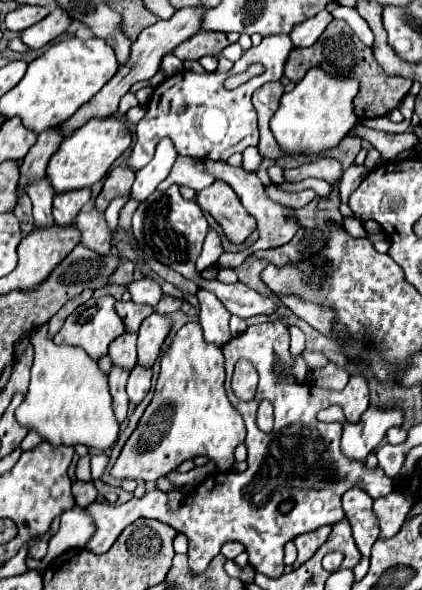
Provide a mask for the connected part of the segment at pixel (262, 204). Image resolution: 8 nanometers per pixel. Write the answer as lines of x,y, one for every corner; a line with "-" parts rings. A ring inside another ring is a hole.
194,159
194,161
200,163
200,165
204,165
204,169
206,169
210,175
214,175
216,179
226,181
226,183
236,191
236,195
240,197
244,209
258,221
260,239
252,245
254,251
258,251
258,249
270,249
270,247
280,247
280,245
288,243
288,241
294,237
294,233
298,231
298,225
296,225
296,221
294,221
294,213
292,213
290,209
286,209
286,207
282,207
282,205
270,201
270,199
264,195
264,185
262,185
260,179
256,177
256,173
246,173
244,169
232,167
232,165
228,165
226,161
212,161
212,159
208,159
208,161
206,161
206,159

